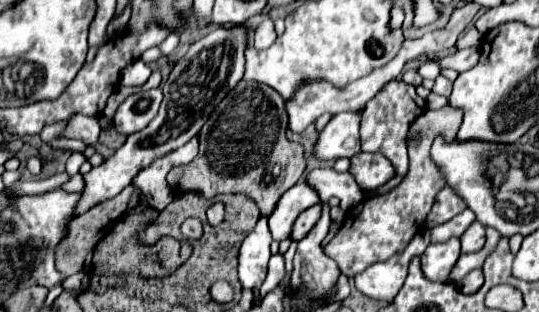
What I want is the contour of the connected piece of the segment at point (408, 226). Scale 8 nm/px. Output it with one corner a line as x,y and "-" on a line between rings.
446,105
438,111
426,111
426,113
422,113
422,117
418,117
414,121
414,125
410,129
422,129
422,133
426,133
426,135
422,135
424,137
422,141
412,143
408,147
410,169
408,169
406,177
392,191
388,191
384,195
368,197
368,199
360,201
354,209
350,209
344,217
340,231
324,249
324,253
338,263
340,271
346,277
352,279
354,275
362,273
362,269
370,267
372,263
386,261
386,257
392,257
394,253
402,253
402,249
406,249
406,245
412,241
412,237
426,229
426,213
430,213
430,209
434,205
434,197
438,195
442,185
446,185
438,167
430,159
428,151
434,141
434,135
444,133
448,139
452,139
452,137
456,137
460,123
462,123
462,111
452,109
450,105

